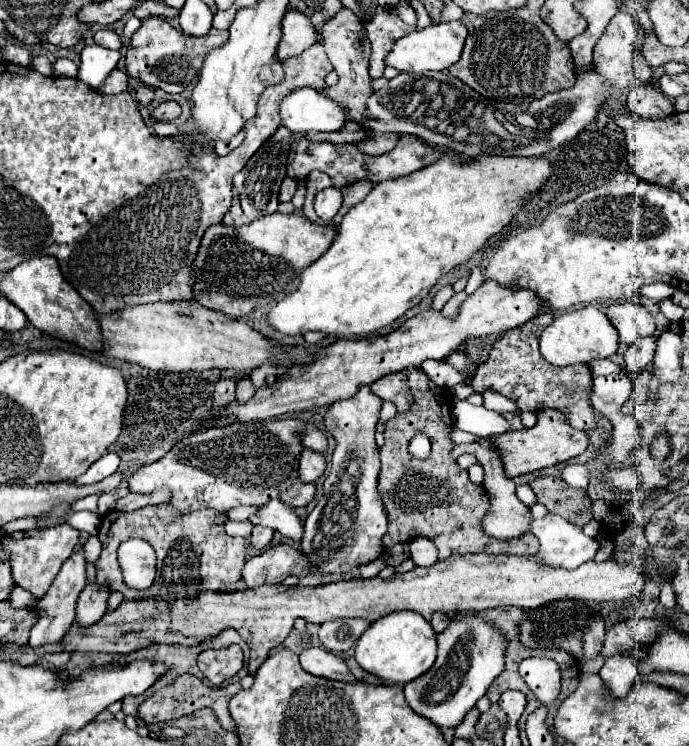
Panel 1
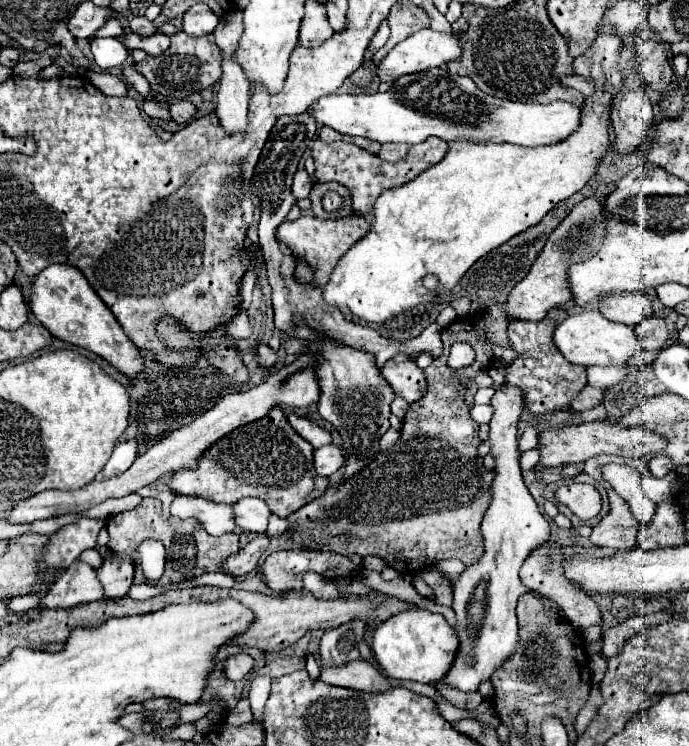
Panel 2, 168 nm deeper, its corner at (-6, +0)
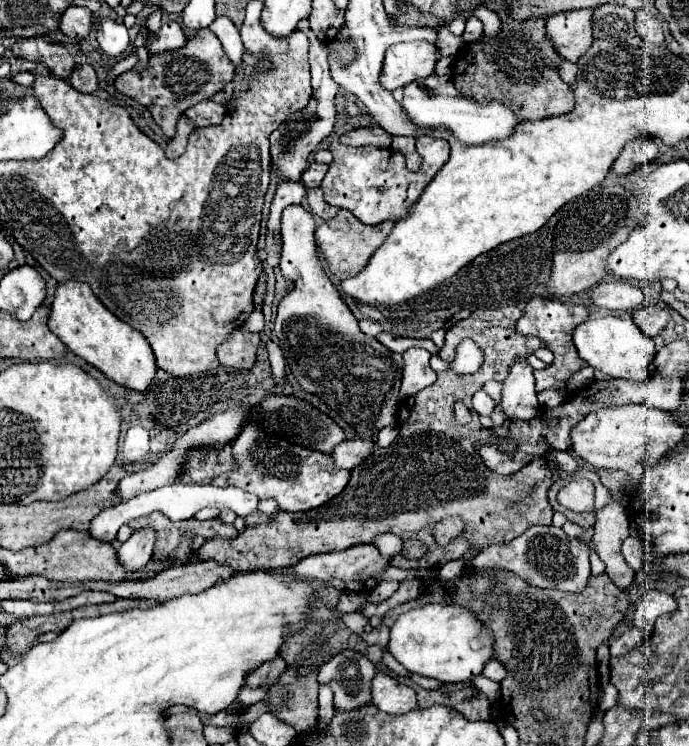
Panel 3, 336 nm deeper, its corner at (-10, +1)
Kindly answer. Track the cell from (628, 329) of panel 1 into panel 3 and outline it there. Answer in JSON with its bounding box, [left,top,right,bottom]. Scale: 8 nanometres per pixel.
[593,281,645,313]

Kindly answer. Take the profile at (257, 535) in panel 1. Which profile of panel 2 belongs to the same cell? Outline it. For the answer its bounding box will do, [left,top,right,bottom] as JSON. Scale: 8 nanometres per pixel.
[223,534,269,578]

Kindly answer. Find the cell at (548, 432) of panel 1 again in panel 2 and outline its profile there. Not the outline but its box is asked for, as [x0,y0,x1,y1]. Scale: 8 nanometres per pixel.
[541,420,667,466]

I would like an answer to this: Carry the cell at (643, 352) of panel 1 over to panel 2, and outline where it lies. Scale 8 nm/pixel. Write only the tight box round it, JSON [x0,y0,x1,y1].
[635,316,669,348]

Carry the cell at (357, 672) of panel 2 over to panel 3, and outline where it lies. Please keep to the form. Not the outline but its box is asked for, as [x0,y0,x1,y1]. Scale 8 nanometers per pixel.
[371,671,417,713]

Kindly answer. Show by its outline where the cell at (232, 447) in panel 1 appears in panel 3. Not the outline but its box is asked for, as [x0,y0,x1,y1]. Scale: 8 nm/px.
[211,421,349,511]

